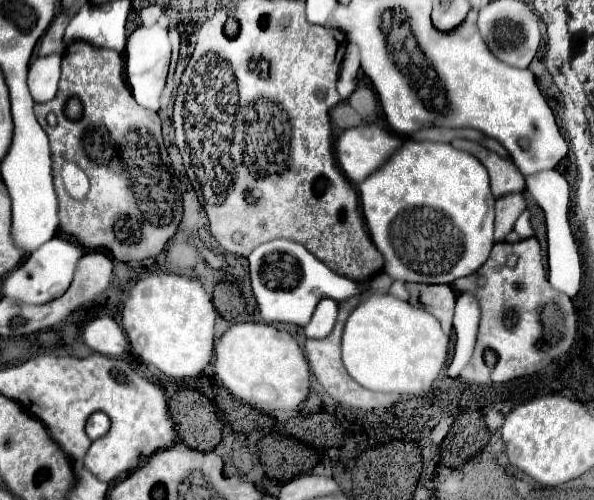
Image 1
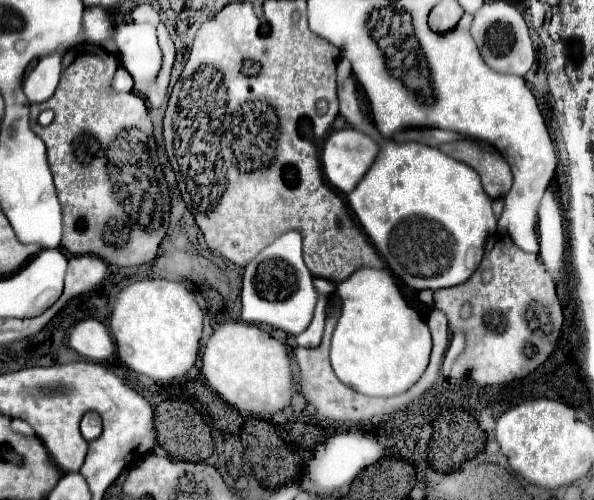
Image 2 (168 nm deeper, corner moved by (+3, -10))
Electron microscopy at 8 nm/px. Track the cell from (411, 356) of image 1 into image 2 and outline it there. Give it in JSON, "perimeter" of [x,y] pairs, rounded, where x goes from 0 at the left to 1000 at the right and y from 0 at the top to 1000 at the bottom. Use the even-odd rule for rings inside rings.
{"perimeter":[[[655,536],[591,548],[567,572],[577,600],[557,680],[557,728],[567,756],[614,792],[668,792],[685,784],[722,732],[726,664],[715,640],[675,592],[672,560]]]}

